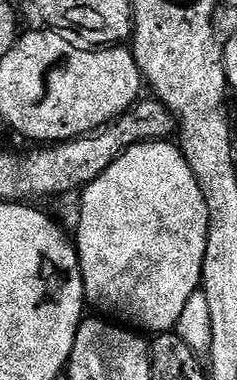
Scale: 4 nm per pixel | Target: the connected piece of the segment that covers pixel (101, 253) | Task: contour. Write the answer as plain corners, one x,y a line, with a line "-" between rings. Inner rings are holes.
170,140
136,144
119,156
95,182
87,182
80,197
82,197
82,207
78,210
76,249
78,251
78,263
82,269
87,303
91,307
95,306
98,309
95,311
99,315
109,316
127,327
137,328
142,332
154,330
155,335
160,335
173,331
180,320
180,312
184,312
184,304
188,304
188,300
193,294
199,293
202,284
204,252
208,244
208,216
204,204
204,192
200,192
200,184
196,184
196,176
192,176
192,168
185,156
182,155
181,149

